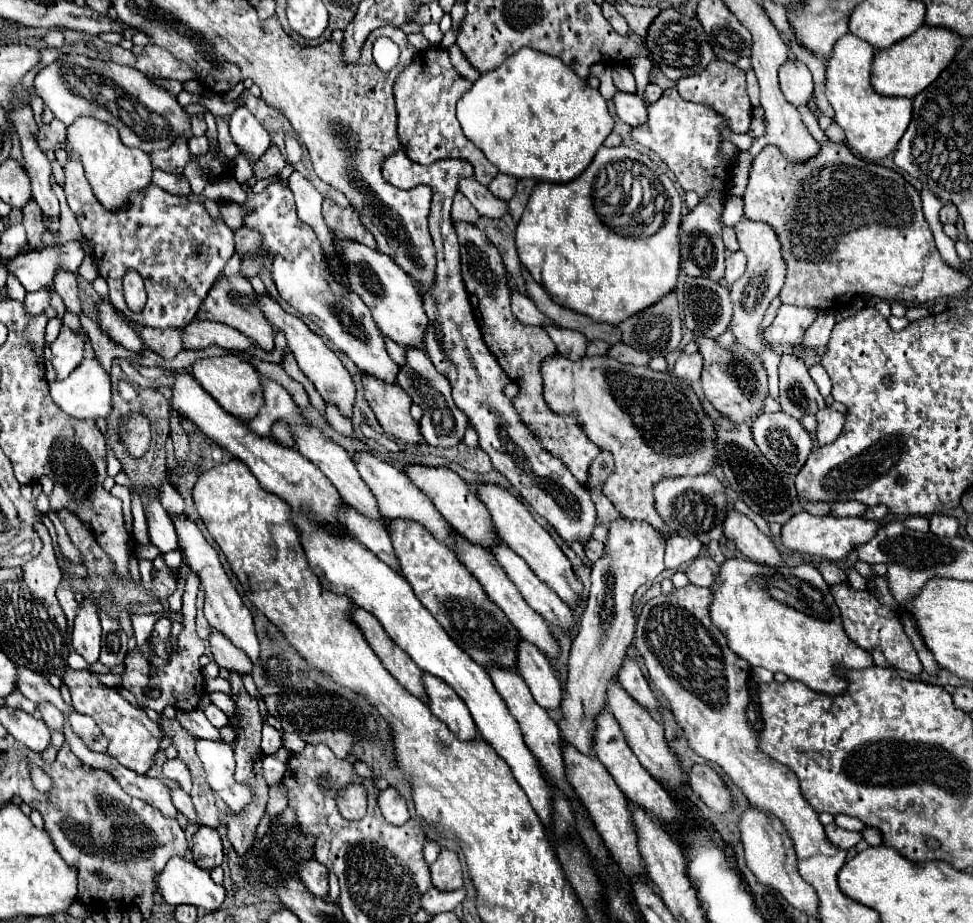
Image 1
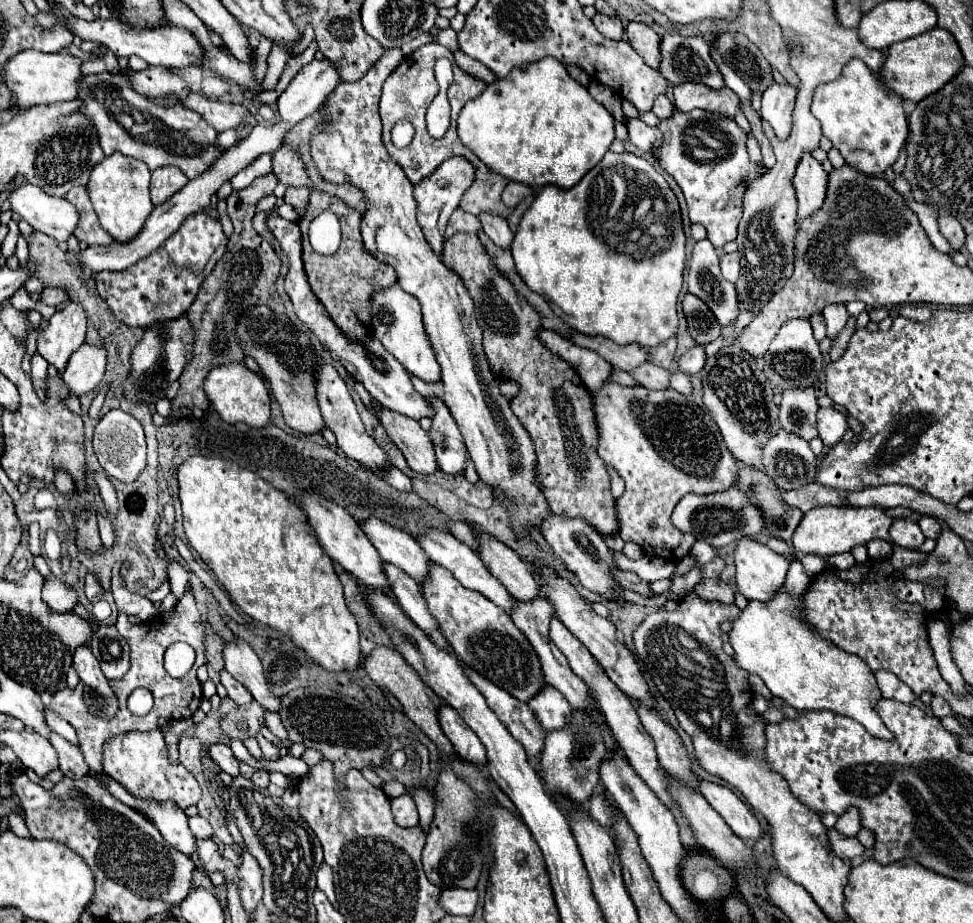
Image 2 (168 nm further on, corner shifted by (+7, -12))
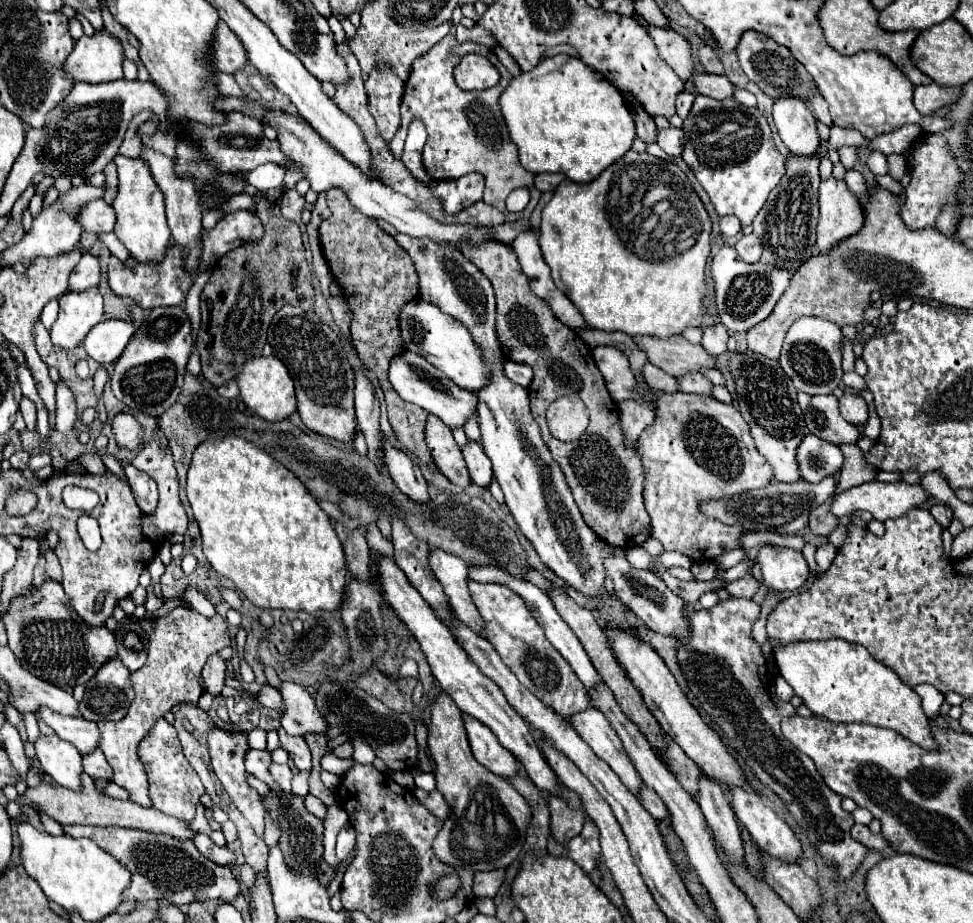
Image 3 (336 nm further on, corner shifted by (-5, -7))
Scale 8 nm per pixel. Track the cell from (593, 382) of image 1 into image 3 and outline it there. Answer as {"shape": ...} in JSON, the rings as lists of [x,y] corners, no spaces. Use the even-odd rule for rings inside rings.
{"shape":[[[660,392],[656,396],[656,418],[640,434],[636,450],[644,468],[644,506],[650,516],[650,536],[656,538],[664,550],[686,554],[692,560],[712,560],[736,548],[736,540],[742,534],[740,528],[706,518],[698,510],[704,500],[742,494],[746,490],[766,486],[772,480],[772,470],[758,454],[752,436],[748,434],[748,424],[734,404],[724,404],[702,394]]]}

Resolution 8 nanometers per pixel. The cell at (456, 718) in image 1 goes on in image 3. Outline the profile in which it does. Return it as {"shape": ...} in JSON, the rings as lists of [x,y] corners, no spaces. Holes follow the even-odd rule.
{"shape":[[[464,714],[464,726],[474,758],[498,776],[516,774],[516,758],[496,740],[492,730],[472,716]]]}

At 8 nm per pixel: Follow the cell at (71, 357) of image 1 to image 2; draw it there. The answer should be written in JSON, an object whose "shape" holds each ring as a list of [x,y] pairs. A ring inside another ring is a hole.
{"shape":[[[68,303],[62,311],[56,311],[44,331],[38,335],[36,351],[52,365],[58,373],[64,373],[64,367],[74,349],[84,343],[88,317],[78,303]]]}

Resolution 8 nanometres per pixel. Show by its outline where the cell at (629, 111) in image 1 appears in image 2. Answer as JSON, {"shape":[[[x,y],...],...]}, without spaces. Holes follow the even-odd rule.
{"shape":[[[628,119],[626,127],[630,133],[630,143],[634,143],[640,151],[650,153],[650,151],[654,151],[656,145],[660,145],[660,129],[648,127],[640,119]]]}

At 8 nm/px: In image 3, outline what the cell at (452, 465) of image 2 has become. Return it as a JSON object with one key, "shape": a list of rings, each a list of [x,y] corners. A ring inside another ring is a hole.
{"shape":[[[468,440],[468,444],[462,448],[462,456],[468,466],[472,482],[488,488],[488,484],[492,480],[492,464],[490,464],[488,456],[484,454],[482,446],[476,440]]]}

